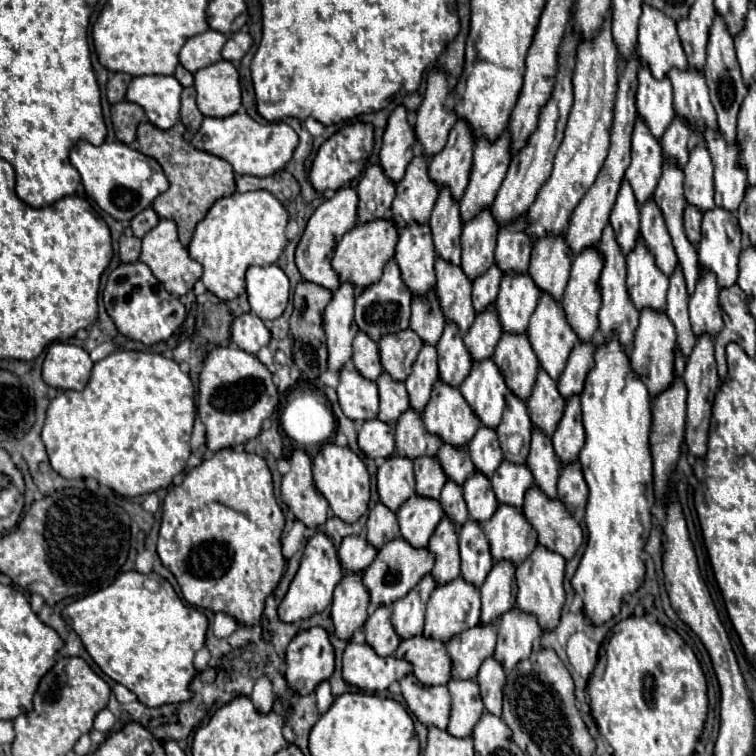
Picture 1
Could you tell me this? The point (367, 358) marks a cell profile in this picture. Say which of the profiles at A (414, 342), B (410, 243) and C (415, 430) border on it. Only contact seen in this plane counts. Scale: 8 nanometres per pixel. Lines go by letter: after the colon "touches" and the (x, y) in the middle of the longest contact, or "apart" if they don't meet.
A: touches (379, 356)
B: apart
C: apart

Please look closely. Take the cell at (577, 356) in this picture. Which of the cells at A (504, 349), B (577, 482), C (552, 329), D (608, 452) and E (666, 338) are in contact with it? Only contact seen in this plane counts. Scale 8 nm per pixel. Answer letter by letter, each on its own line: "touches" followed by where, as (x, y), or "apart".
A: apart
B: apart
C: touches (567, 360)
D: touches (589, 369)
E: apart

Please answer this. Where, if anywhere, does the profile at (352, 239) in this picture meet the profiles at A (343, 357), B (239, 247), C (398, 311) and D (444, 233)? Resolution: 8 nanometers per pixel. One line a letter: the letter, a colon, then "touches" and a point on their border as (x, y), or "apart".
A: touches (350, 282)
B: apart
C: touches (379, 277)
D: apart

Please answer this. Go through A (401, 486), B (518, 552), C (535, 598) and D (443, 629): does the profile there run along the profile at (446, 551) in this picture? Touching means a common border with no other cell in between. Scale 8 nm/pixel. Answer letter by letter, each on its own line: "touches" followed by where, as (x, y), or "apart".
A: apart
B: apart
C: apart
D: touches (449, 581)

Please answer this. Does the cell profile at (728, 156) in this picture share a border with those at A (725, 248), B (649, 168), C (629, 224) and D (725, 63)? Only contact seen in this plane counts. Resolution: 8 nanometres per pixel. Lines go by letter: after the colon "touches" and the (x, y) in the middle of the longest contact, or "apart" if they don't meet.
A: touches (725, 209)
B: apart
C: apart
D: touches (723, 138)

